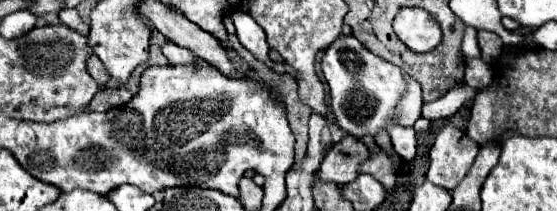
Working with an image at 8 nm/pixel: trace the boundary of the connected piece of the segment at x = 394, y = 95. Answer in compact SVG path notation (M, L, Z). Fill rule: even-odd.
M339 36L329 44L321 58L321 70L329 84L331 108L343 130L347 130L355 138L363 138L365 134L375 136L393 124L395 104L405 88L403 72L369 52L355 36Z

